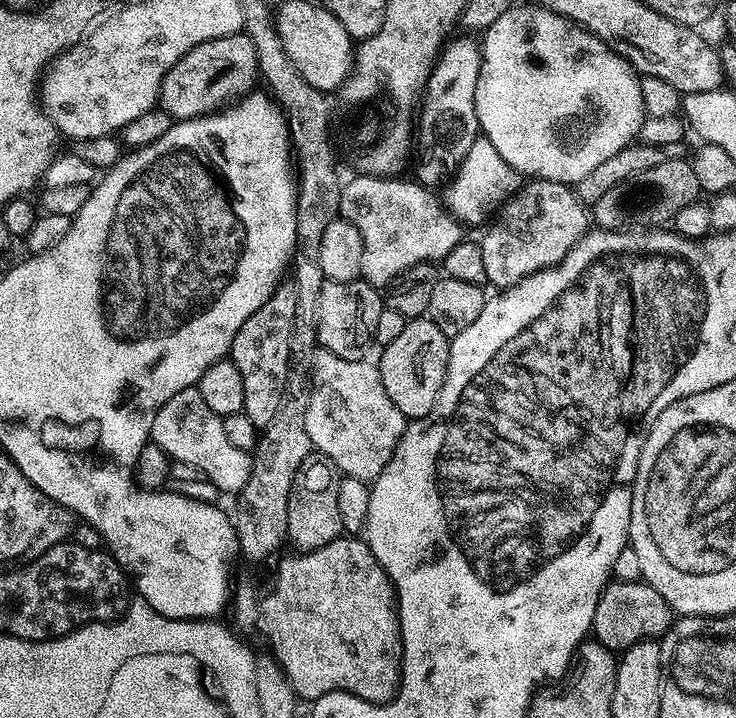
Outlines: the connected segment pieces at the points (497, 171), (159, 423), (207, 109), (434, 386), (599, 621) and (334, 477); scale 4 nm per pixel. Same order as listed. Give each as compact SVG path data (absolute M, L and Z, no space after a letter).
M477 138L474 146L470 146L470 154L466 154L460 169L447 185L449 188L446 202L457 219L463 220L466 224L468 222L483 225L501 205L520 191L521 185L522 177L514 170L514 166L510 166L506 158L502 158L502 154L498 154L498 150L490 146L488 140Z
M199 387L178 390L166 406L154 414L151 443L168 455L169 461L189 464L197 468L220 492L239 494L246 486L252 469L252 457L246 450L238 450L226 439L224 417L214 414L202 398Z
M247 34L207 40L170 66L166 78L162 78L159 107L165 108L173 121L211 116L229 102L239 102L253 91L258 84L259 70L254 42Z
M421 318L407 321L402 334L398 334L394 342L383 345L381 352L384 353L378 359L382 386L386 386L390 402L394 402L409 421L420 420L434 410L434 402L438 402L438 394L446 378L449 343L450 337L442 334L432 320Z
M616 580L604 584L594 610L591 635L595 643L607 648L613 654L623 653L624 649L636 644L639 640L650 640L663 637L674 623L672 607L649 584L640 580Z
M315 450L308 455L306 462L302 462L302 466L298 466L298 474L294 474L294 486L290 486L287 534L287 539L289 541L293 540L298 546L297 549L311 550L313 548L321 548L337 540L344 532L342 514L338 514L338 486L341 479L342 474L334 466L334 462L330 462L330 458L326 458L326 454Z

